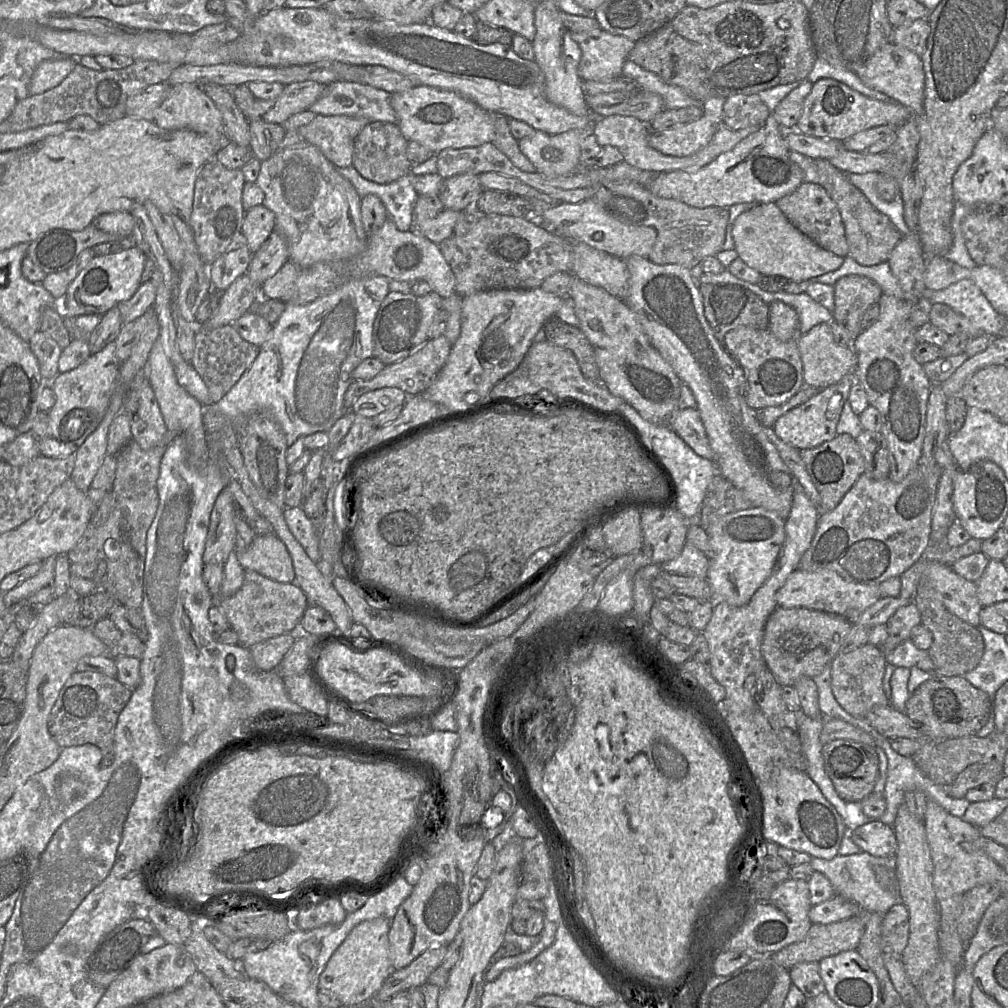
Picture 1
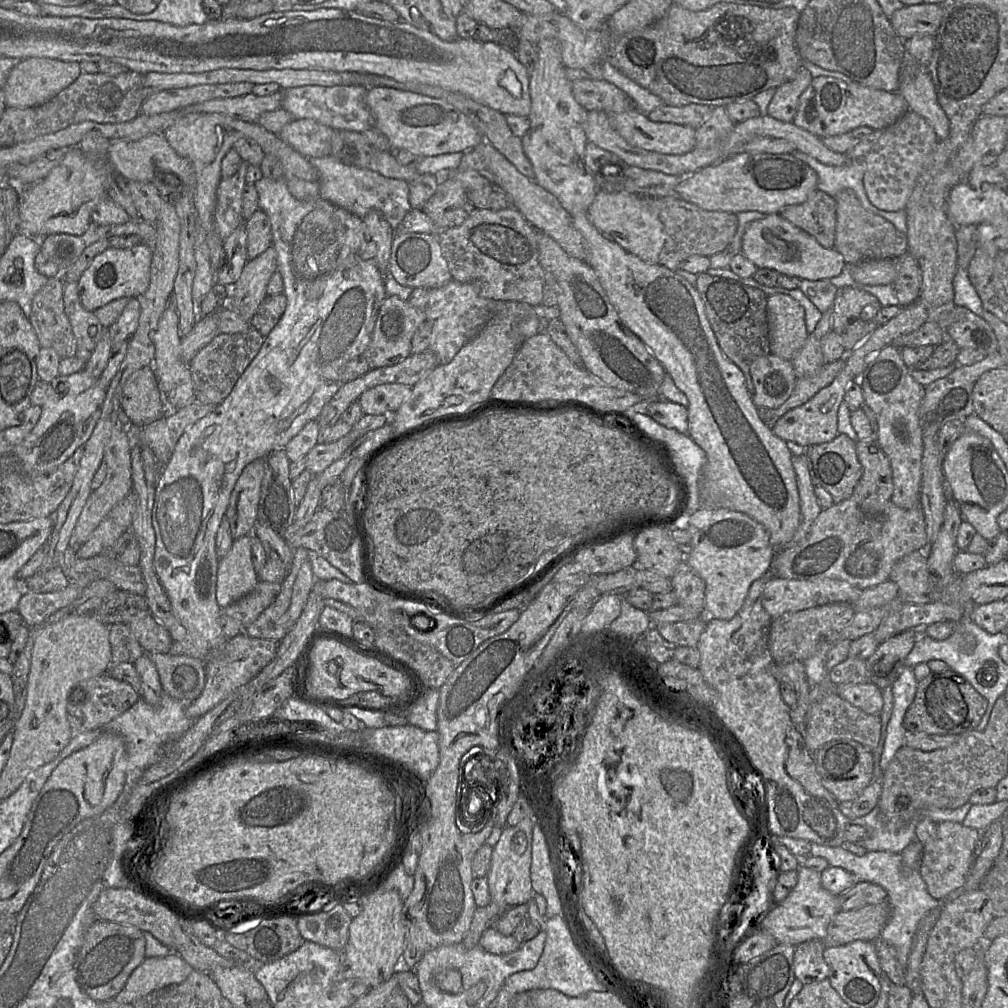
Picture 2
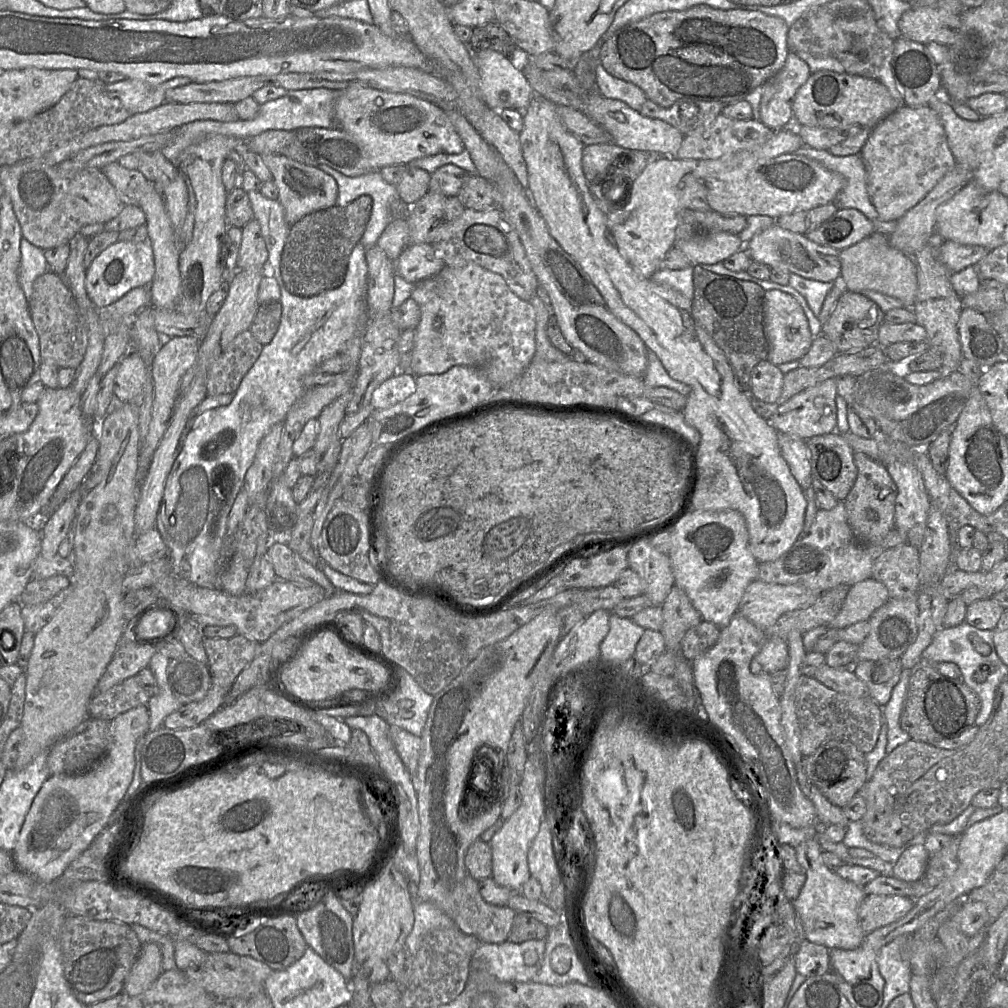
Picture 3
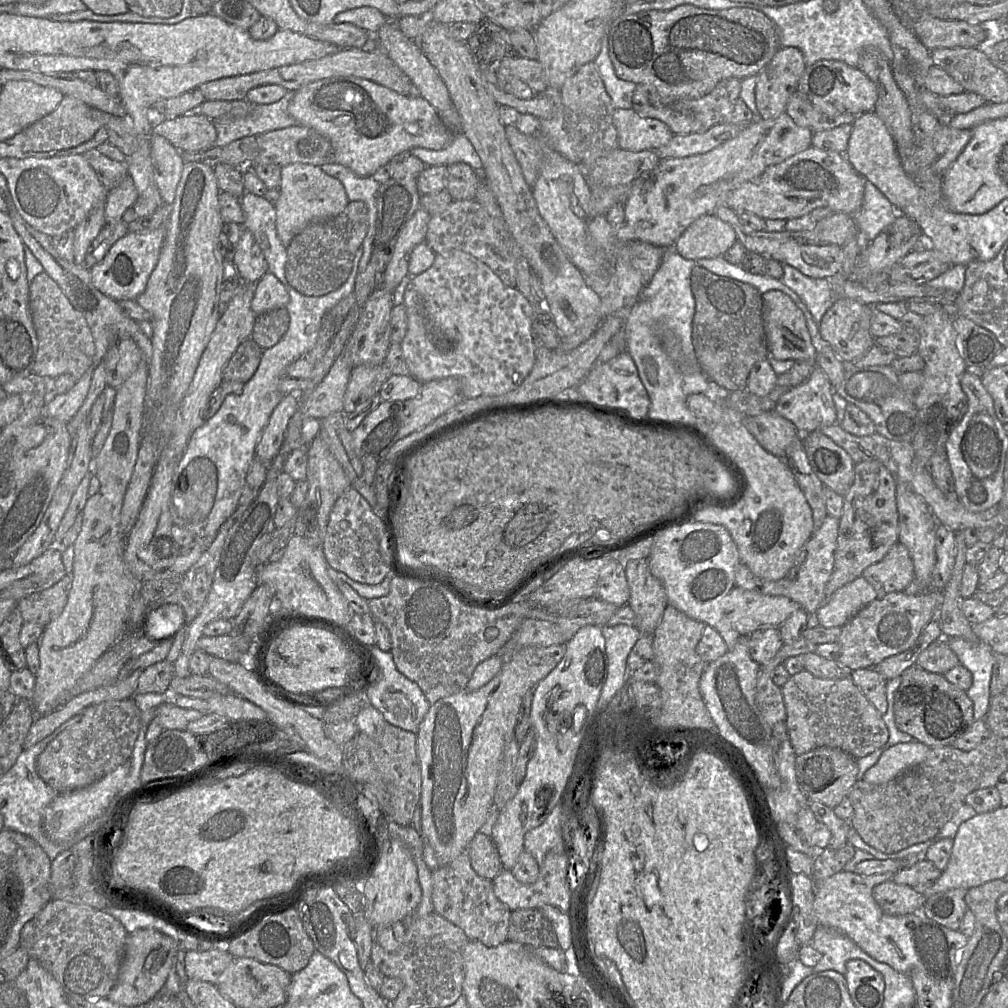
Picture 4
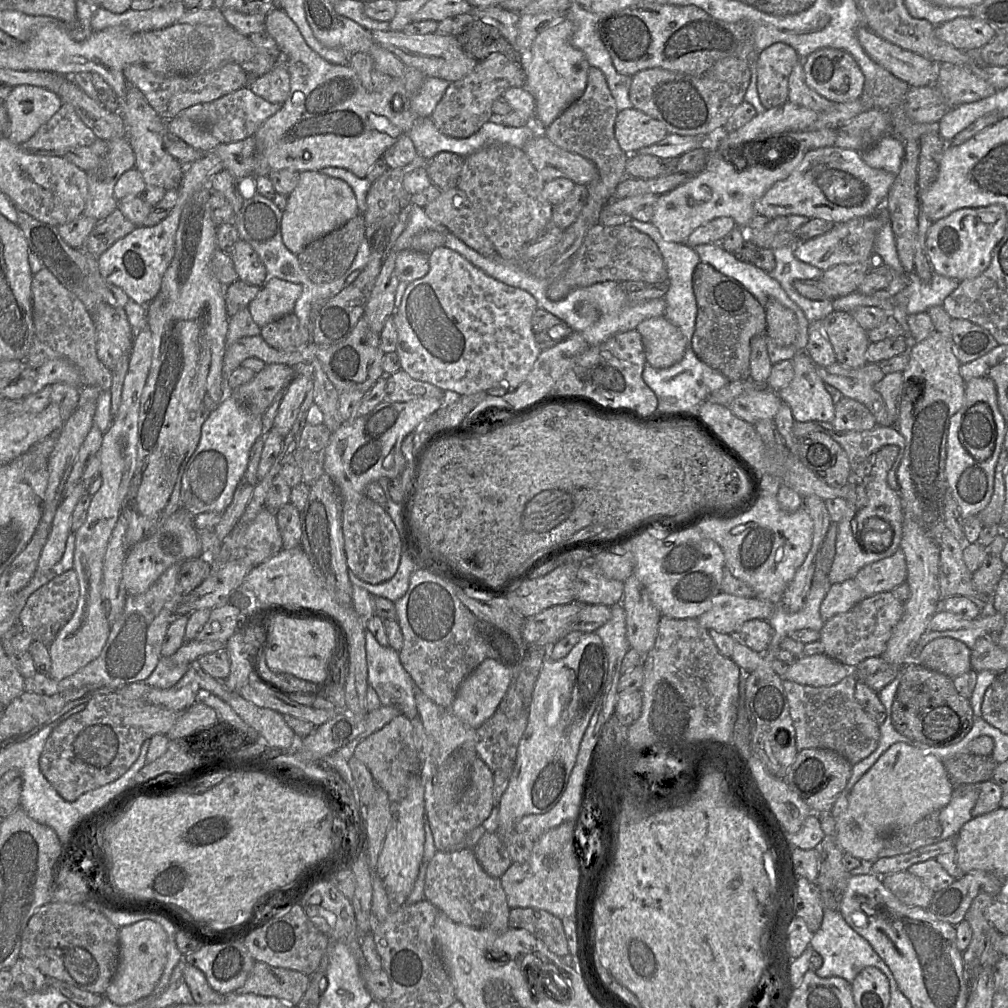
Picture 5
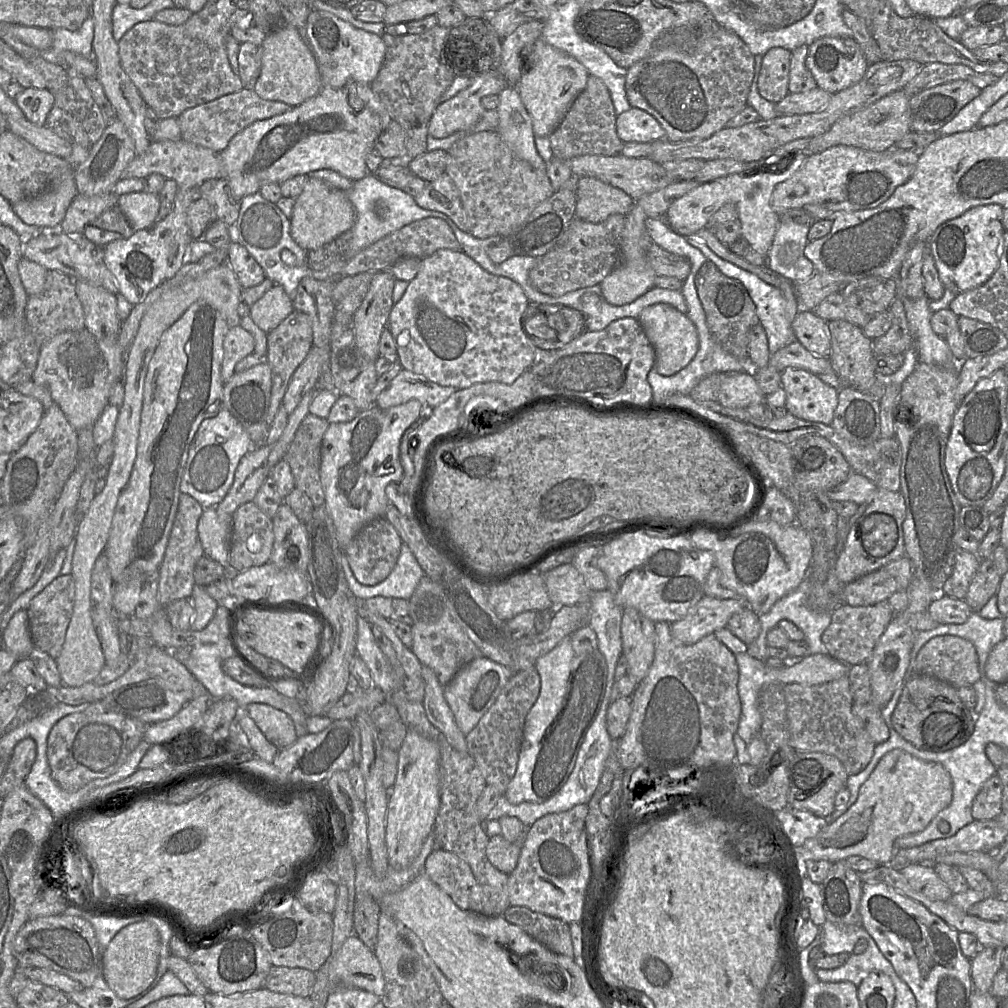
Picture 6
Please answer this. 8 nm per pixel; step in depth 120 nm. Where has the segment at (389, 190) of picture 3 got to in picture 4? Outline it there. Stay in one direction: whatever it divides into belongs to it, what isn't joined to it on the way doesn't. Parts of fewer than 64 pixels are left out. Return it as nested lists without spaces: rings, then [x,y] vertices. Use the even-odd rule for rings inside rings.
[[[325,164],[321,166],[321,169],[324,173],[342,183],[349,201],[362,201],[368,209],[368,231],[363,241],[363,255],[358,265],[358,274],[360,274],[366,269],[371,257],[377,216],[375,195],[380,184],[372,176],[359,176],[340,164]]]

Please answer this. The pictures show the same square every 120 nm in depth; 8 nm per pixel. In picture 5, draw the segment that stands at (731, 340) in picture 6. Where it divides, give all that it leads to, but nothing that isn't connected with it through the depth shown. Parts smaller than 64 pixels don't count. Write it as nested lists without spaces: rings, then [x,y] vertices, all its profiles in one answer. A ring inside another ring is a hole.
[[[699,262],[694,269],[692,287],[697,303],[692,337],[694,353],[728,381],[749,380],[751,340],[757,335],[766,334],[764,307],[743,284],[704,262]]]

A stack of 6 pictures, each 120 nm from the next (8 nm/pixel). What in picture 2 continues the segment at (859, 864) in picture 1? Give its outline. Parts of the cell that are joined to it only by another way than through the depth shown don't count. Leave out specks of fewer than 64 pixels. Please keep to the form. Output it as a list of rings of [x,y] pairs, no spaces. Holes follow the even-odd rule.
[[[811,843],[810,855],[825,858],[830,866],[840,867],[853,873],[860,882],[877,884],[886,890],[892,914],[882,930],[881,939],[894,950],[898,961],[906,966],[920,922],[930,912],[942,907],[942,903],[928,892],[919,870],[907,870],[903,867],[901,854],[886,851],[870,851],[864,856],[857,856],[843,846],[827,847]]]

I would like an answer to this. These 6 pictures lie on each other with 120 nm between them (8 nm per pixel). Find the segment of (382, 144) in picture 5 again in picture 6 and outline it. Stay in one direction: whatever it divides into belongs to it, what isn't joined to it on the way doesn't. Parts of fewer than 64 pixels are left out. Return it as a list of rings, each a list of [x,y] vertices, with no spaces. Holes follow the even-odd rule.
[[[323,84],[319,93],[281,115],[259,120],[236,134],[220,152],[221,168],[233,193],[241,198],[259,192],[267,183],[281,183],[297,175],[309,175],[322,170],[333,170],[354,182],[368,175],[366,156],[384,131],[377,115],[368,109],[355,111],[349,104],[346,88]]]

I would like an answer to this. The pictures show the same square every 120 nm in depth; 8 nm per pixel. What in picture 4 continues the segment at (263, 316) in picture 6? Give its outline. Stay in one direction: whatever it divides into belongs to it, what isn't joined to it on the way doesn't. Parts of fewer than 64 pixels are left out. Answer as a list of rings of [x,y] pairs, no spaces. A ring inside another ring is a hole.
[[[267,272],[254,285],[251,309],[258,316],[267,311],[285,307],[289,299],[290,296],[286,287],[276,276]]]

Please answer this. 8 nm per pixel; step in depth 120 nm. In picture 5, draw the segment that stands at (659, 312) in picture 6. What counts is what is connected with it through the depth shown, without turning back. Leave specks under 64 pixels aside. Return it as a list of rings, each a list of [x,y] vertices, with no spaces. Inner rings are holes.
[[[664,316],[646,319],[636,329],[642,337],[646,361],[652,367],[666,369],[682,360],[686,348],[685,337]]]

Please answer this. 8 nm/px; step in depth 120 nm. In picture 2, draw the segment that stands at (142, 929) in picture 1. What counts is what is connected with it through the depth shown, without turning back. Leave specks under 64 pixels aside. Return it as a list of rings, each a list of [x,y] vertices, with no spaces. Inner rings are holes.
[[[96,919],[85,931],[76,956],[76,980],[81,990],[97,1002],[113,999],[125,986],[145,955],[144,933],[132,925]]]

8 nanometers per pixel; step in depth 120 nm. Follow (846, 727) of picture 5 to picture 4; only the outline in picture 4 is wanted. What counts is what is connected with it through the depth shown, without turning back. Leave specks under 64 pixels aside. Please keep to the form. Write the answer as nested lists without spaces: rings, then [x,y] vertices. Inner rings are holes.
[[[803,670],[791,675],[781,687],[786,709],[786,726],[796,756],[818,747],[838,748],[855,759],[884,746],[889,732],[882,715],[849,676],[822,679]]]

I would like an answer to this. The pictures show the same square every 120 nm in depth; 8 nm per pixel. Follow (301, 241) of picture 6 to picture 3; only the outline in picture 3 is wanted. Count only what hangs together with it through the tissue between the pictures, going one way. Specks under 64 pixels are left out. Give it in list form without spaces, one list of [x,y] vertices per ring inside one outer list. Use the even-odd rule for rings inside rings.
[[[283,154],[261,155],[270,169],[278,188],[278,201],[282,204],[286,222],[292,226],[312,212],[336,205],[338,186],[336,180],[317,167],[293,160]]]

